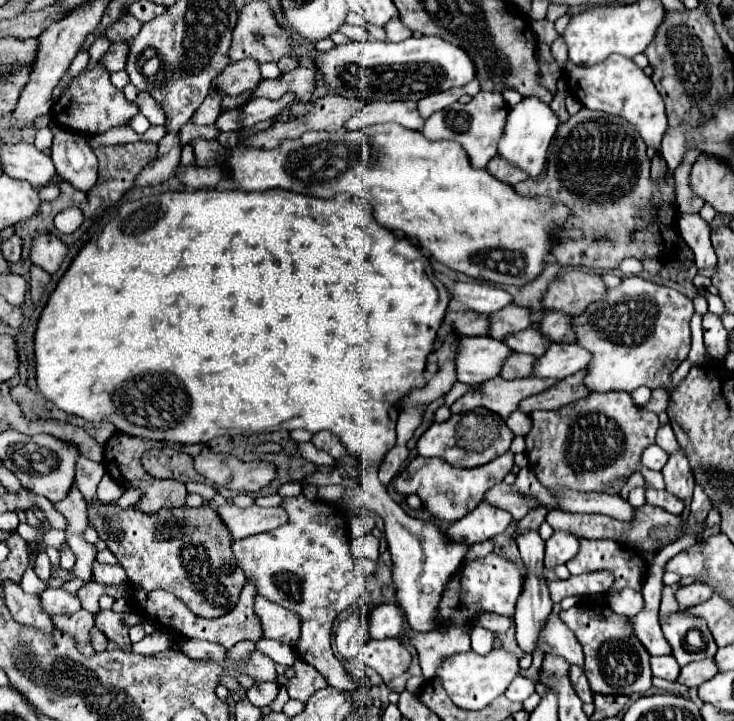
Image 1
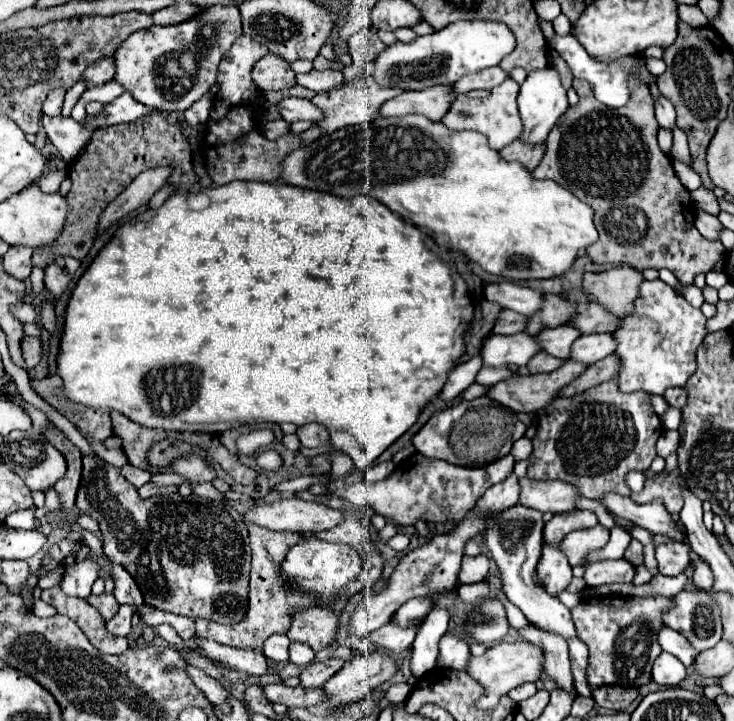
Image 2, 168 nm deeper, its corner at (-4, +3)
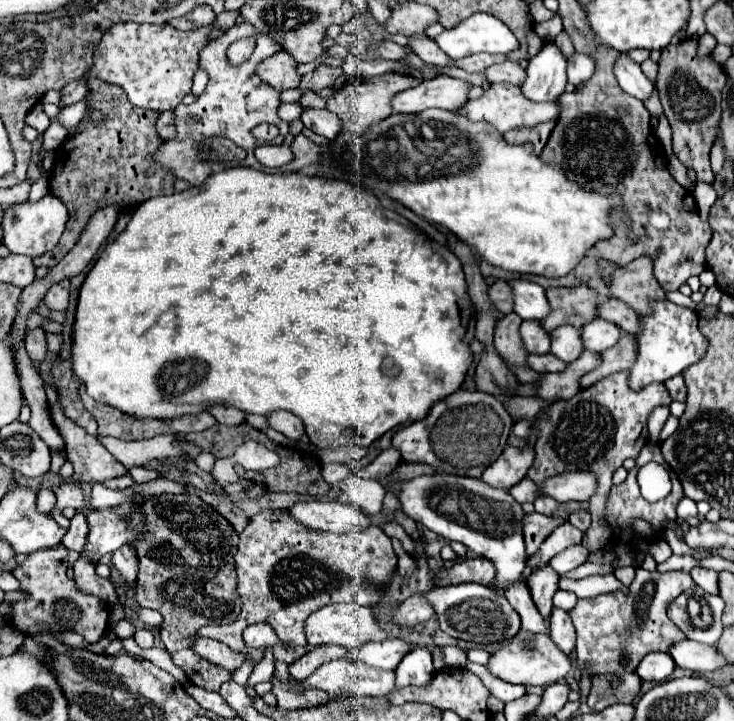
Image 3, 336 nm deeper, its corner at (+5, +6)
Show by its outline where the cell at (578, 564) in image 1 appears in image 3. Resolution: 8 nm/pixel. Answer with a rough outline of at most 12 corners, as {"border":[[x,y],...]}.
{"border":[[570,523],[556,527],[528,559],[528,567],[546,565],[556,553],[582,541]]}

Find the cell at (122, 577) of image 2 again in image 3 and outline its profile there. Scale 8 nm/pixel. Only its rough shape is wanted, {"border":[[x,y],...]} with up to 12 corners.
{"border":[[130,545],[114,551],[112,565],[122,581],[132,587],[138,573],[136,557],[126,553]]}

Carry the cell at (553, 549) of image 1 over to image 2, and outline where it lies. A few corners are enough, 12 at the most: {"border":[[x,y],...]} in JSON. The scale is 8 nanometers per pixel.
{"border":[[559,544],[543,546],[537,582],[551,596],[571,582],[571,566]]}

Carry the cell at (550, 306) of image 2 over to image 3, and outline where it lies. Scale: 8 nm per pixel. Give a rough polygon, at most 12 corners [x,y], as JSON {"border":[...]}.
{"border":[[548,287],[546,331],[580,329],[598,317],[590,287]]}

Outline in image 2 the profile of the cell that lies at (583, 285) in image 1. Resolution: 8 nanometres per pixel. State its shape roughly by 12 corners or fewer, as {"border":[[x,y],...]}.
{"border":[[631,266],[585,272],[583,292],[627,316],[641,274]]}

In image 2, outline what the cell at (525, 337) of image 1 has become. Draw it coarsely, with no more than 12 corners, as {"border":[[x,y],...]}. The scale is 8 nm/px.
{"border":[[573,326],[541,330],[537,344],[547,354],[567,360],[579,332]]}

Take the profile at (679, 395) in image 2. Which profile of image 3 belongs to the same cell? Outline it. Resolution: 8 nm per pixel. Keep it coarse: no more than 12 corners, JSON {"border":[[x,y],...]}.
{"border":[[682,375],[666,381],[674,401],[686,401],[686,385]]}

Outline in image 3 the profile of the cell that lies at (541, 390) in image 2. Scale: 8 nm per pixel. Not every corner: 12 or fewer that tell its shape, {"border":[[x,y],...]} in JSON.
{"border":[[582,353],[562,373],[546,373],[538,395],[550,403],[574,397],[600,353]]}

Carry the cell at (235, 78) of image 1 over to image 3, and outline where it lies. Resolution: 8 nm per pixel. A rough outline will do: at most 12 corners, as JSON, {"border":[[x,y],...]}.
{"border":[[282,51],[256,71],[276,91],[296,89],[302,75],[294,57]]}

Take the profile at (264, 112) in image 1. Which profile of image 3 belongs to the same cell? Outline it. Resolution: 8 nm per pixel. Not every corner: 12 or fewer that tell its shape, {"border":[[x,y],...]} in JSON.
{"border":[[304,109],[304,127],[334,141],[342,121],[328,109]]}

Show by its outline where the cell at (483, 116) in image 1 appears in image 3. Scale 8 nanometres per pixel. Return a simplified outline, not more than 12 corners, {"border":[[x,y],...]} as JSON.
{"border":[[492,83],[460,113],[500,133],[556,119],[556,101],[534,103],[520,87]]}

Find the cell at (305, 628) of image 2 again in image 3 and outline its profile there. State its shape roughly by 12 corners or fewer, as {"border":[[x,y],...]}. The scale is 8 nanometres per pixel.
{"border":[[326,605],[306,619],[308,645],[358,649],[390,635],[372,607]]}

